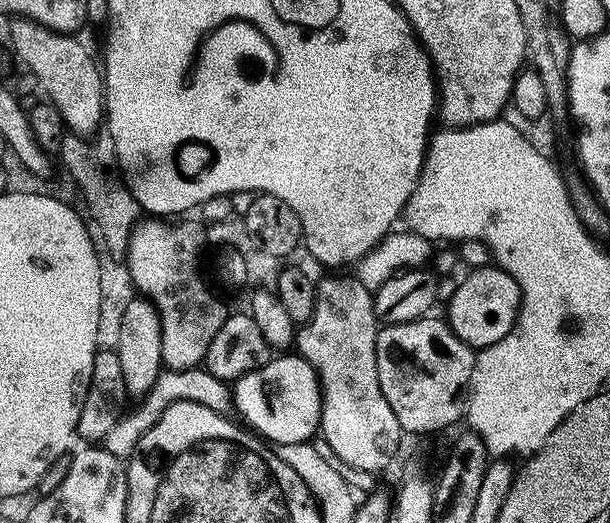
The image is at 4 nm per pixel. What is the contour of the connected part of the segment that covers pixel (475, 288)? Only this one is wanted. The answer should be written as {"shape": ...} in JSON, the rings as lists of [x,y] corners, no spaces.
{"shape":[[[496,267],[478,269],[470,272],[470,276],[453,293],[449,301],[449,324],[453,333],[463,343],[467,343],[474,351],[487,347],[495,347],[515,327],[521,311],[521,288],[511,275]]]}

